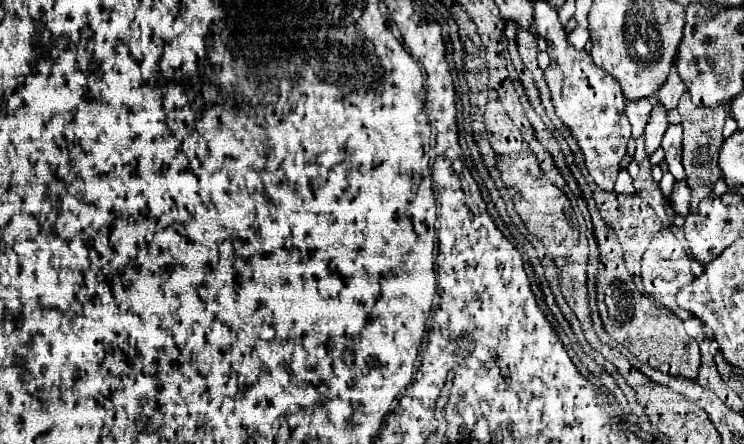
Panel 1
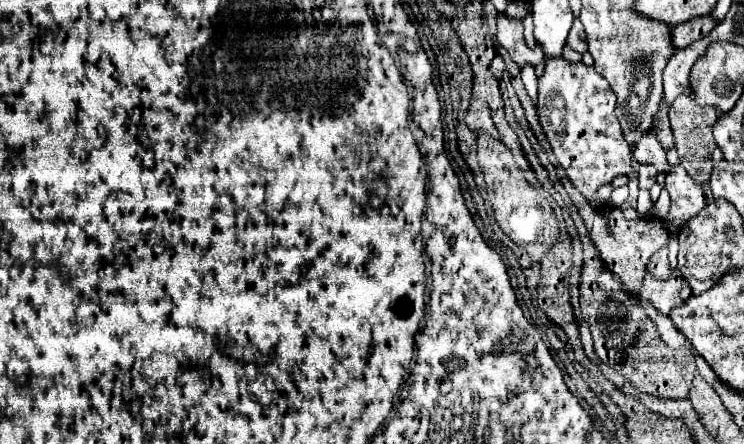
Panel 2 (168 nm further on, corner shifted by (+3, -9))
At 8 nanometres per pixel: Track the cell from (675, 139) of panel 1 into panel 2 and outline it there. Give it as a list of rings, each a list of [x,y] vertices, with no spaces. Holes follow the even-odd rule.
[[[682,165],[672,167],[672,171],[666,175],[666,191],[670,193],[672,205],[664,221],[670,225],[672,231],[682,229],[686,221],[708,203],[702,187],[688,177]]]

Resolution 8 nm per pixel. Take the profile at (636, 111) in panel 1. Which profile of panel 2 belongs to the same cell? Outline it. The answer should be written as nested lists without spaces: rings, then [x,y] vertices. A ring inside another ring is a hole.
[[[648,133],[644,135],[638,145],[632,149],[632,155],[634,155],[634,161],[636,163],[646,163],[646,165],[654,165],[658,169],[658,173],[668,173],[670,165],[666,161],[666,153],[664,149],[660,147],[660,143],[656,141],[654,133]]]

